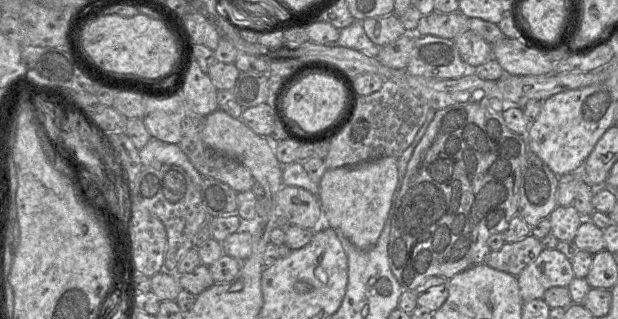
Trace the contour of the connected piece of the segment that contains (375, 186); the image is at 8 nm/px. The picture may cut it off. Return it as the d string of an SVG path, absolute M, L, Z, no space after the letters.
M382 157L353 167L326 170L318 183L323 221L358 249L373 248L387 220L397 183L396 157Z

